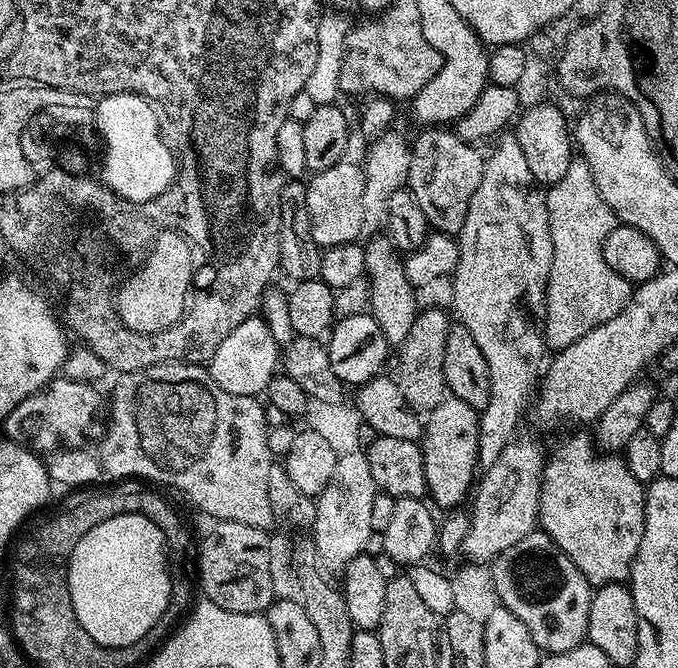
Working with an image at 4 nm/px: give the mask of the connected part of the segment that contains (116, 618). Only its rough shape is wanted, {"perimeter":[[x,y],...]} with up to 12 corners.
{"perimeter":[[106,518],[68,559],[94,642],[147,637],[172,601],[164,532]]}

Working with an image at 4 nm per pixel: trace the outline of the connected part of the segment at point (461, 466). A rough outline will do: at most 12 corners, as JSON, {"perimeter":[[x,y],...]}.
{"perimeter":[[451,394],[427,413],[426,492],[456,510],[478,480],[479,411]]}

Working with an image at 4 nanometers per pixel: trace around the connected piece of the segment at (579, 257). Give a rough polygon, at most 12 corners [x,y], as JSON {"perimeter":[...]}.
{"perimeter":[[582,158],[547,189],[544,343],[610,322],[633,281],[606,266],[616,215]]}

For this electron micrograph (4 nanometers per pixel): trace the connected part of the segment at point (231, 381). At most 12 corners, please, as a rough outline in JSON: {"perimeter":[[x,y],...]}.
{"perimeter":[[253,314],[206,367],[222,390],[259,397],[281,345]]}

